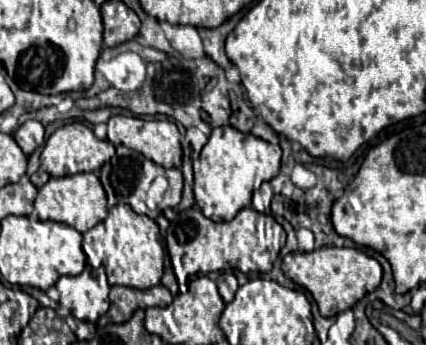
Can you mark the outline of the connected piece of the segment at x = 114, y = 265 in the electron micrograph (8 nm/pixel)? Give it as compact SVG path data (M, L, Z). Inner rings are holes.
M127 204L109 208L109 216L83 234L82 248L90 266L105 266L111 286L119 284L145 290L161 282L165 246L159 226L155 220L133 212Z

